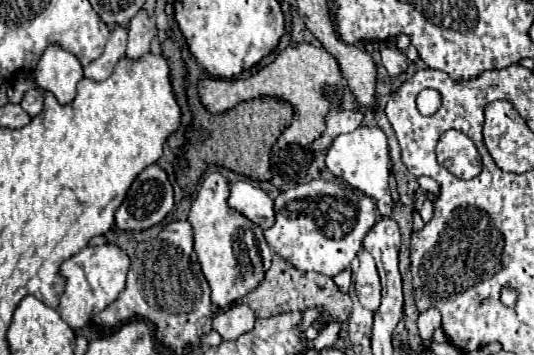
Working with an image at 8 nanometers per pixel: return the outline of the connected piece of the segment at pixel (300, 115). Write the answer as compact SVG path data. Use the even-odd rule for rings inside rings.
M297 43L297 45L285 47L277 55L275 63L263 67L257 75L249 79L213 79L209 77L209 79L201 79L197 89L199 89L199 99L203 107L211 113L229 111L235 105L255 99L255 97L287 99L295 109L295 117L293 117L293 125L277 139L271 151L271 165L275 173L289 177L293 181L299 181L299 177L305 175L305 171L309 169L309 163L313 161L313 153L301 153L301 149L307 149L315 139L323 135L327 127L325 115L335 107L333 97L335 99L343 97L345 83L339 71L339 63L331 53L327 53L323 47L313 47L311 43Z

